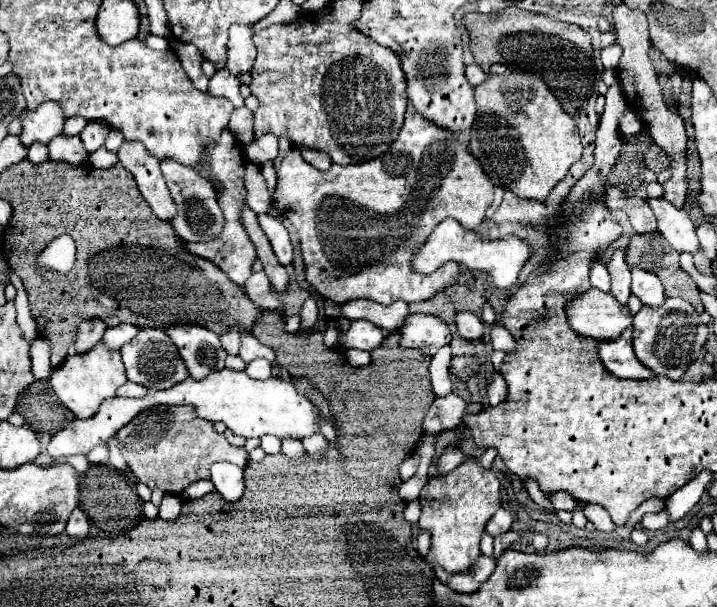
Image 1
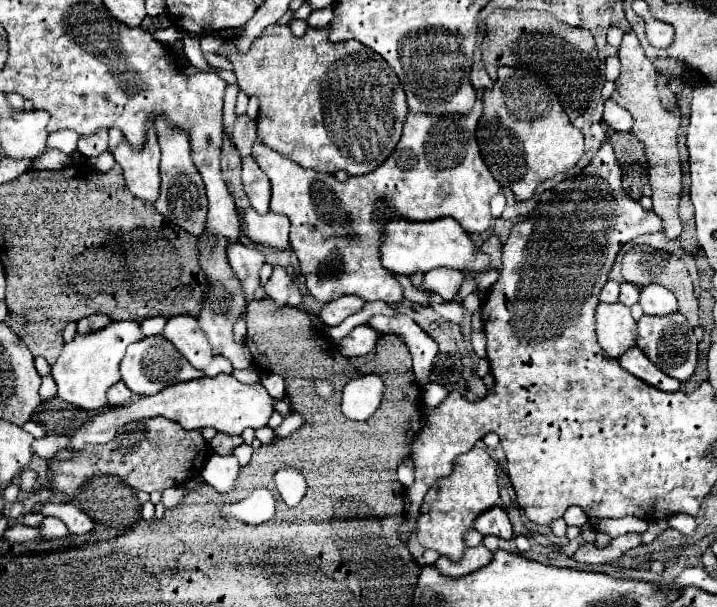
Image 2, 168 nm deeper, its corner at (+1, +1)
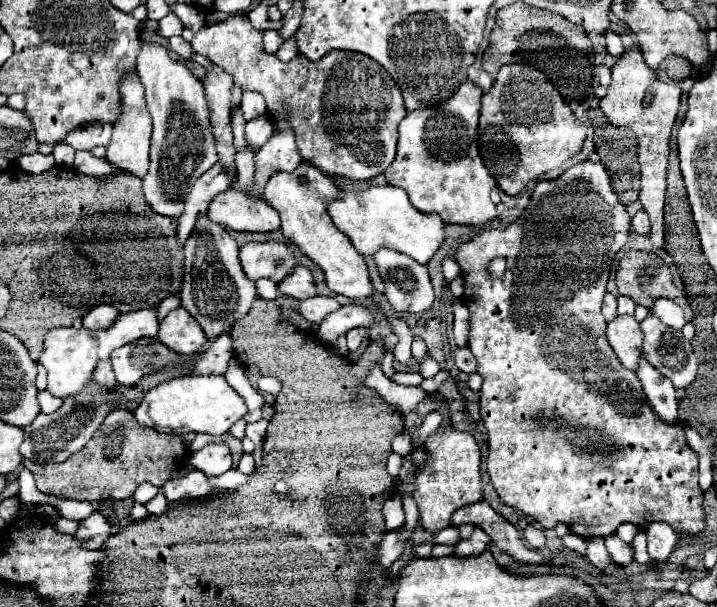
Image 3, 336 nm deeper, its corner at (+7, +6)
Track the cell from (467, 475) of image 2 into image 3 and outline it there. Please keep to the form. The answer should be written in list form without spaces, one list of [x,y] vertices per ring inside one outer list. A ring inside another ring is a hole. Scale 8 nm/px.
[[[437,429],[425,441],[427,465],[421,469],[415,481],[415,503],[419,507],[421,527],[431,535],[451,525],[451,515],[463,505],[483,501],[483,477],[481,477],[481,449],[471,433],[457,429]]]

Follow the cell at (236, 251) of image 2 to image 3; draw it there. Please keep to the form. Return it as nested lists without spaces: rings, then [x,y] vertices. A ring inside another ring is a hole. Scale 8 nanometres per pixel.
[[[275,241],[243,245],[239,249],[239,261],[249,279],[271,277],[275,283],[281,281],[285,273],[291,273],[297,265],[293,247]]]

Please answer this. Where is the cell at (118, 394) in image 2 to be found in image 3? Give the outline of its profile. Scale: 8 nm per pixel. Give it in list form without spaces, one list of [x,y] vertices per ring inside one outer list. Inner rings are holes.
[[[103,361],[101,365],[97,365],[97,373],[93,377],[99,385],[103,385],[107,389],[113,389],[117,385],[117,379],[115,379],[115,373],[113,373],[109,361]]]

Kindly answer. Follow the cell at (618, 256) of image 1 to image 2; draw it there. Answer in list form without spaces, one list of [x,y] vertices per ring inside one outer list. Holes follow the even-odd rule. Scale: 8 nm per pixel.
[[[623,282],[621,284],[621,296],[619,296],[619,302],[623,302],[625,306],[633,306],[639,302],[639,290],[635,286],[631,286],[629,282]]]

